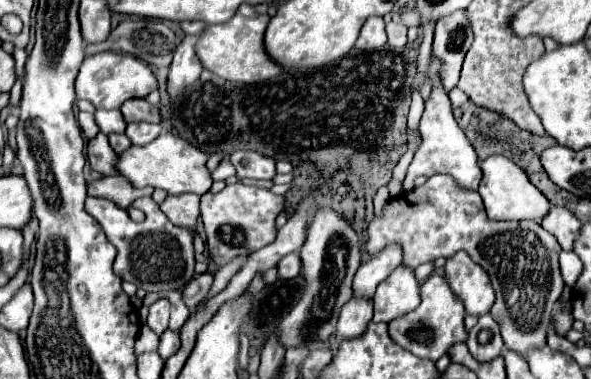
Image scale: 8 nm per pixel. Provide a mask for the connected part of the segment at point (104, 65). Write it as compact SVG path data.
M101 51L97 55L85 57L75 83L77 99L87 99L97 109L119 109L123 101L133 97L147 97L155 89L157 89L157 77L153 75L147 63L141 63L141 59L133 55L113 53L113 51Z

